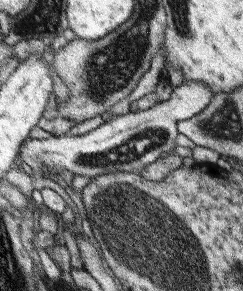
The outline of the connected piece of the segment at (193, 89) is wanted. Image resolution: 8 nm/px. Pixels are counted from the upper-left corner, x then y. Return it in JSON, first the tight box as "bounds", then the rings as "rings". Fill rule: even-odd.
{"bounds":[18,80,214,179],"rings":[[[183,80],[181,86],[173,88],[171,97],[168,100],[161,101],[146,110],[113,116],[110,121],[105,122],[99,128],[93,129],[85,135],[74,136],[66,134],[63,136],[51,136],[48,139],[27,140],[18,164],[23,169],[29,169],[34,174],[41,176],[45,176],[45,174],[61,174],[65,170],[70,170],[74,174],[95,179],[110,172],[136,172],[145,168],[148,164],[158,162],[158,158],[163,154],[174,152],[175,146],[177,146],[175,141],[178,134],[177,123],[180,120],[189,120],[189,118],[199,114],[211,102],[214,95],[214,92],[205,83]]]}

